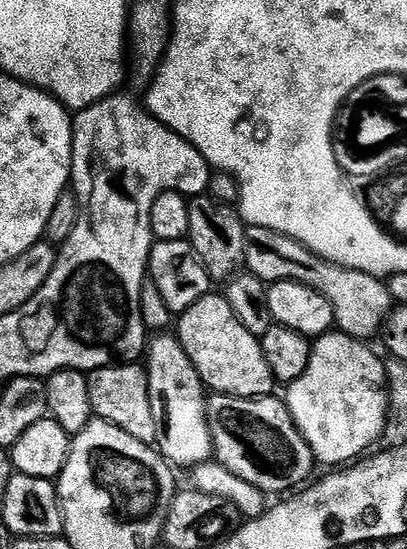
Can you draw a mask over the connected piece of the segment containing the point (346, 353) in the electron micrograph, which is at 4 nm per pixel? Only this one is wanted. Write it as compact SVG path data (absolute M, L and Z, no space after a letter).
M332 330L325 333L312 343L309 366L305 366L305 374L301 374L301 378L297 378L292 384L286 385L287 409L301 430L305 442L309 442L320 465L347 466L358 461L368 451L366 448L380 439L387 424L387 368L379 361L378 354L367 344L370 343L348 336L346 332Z

